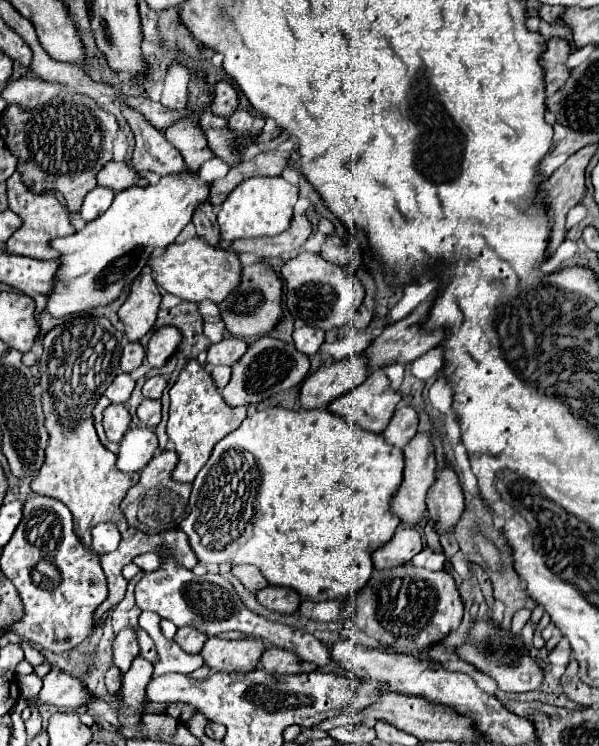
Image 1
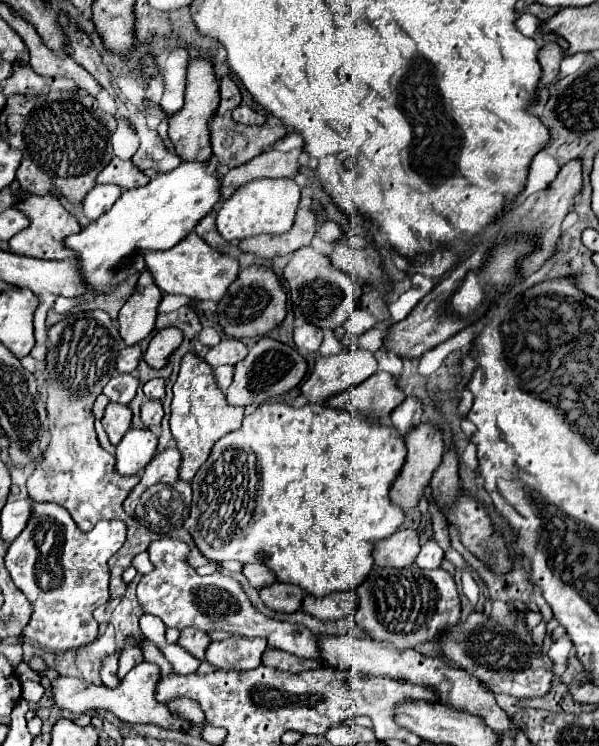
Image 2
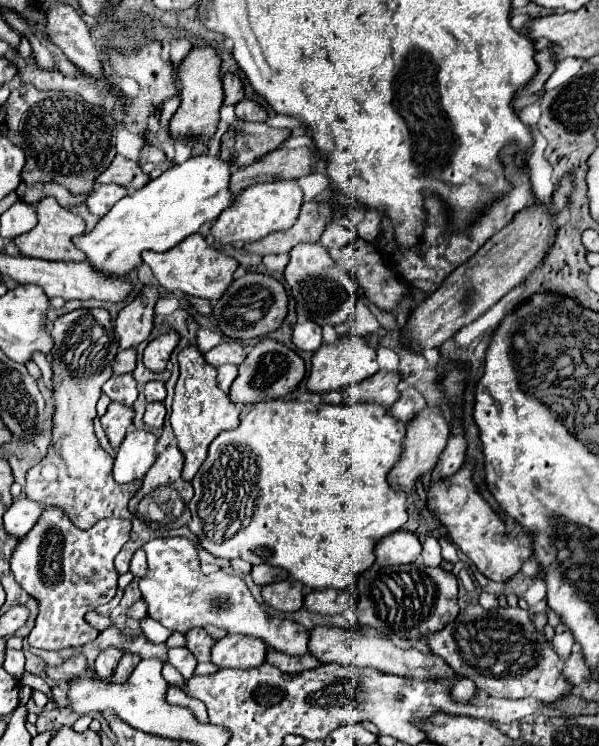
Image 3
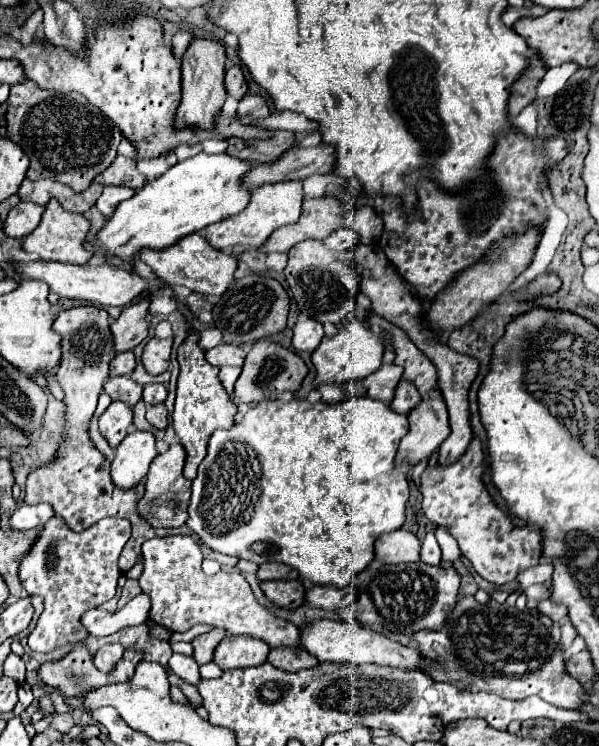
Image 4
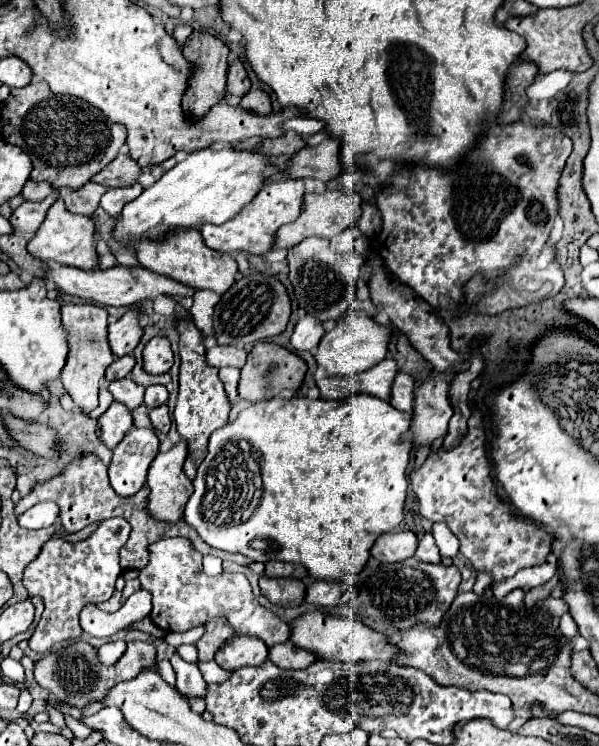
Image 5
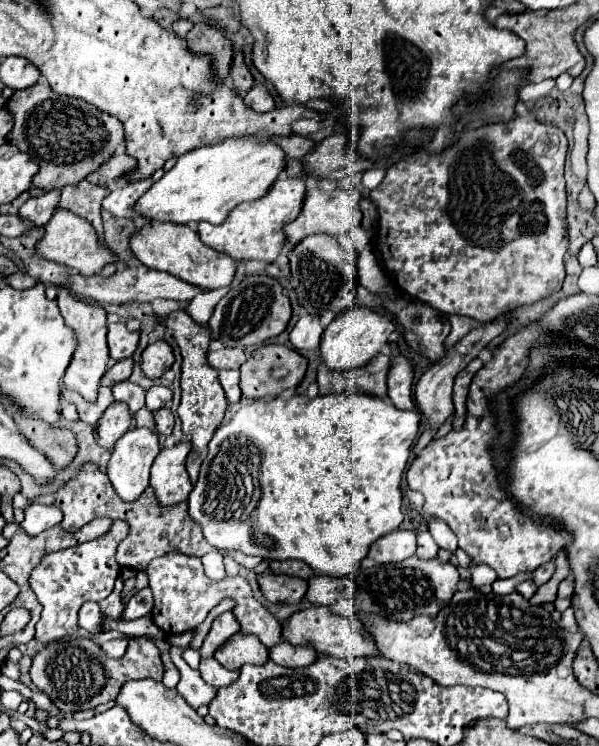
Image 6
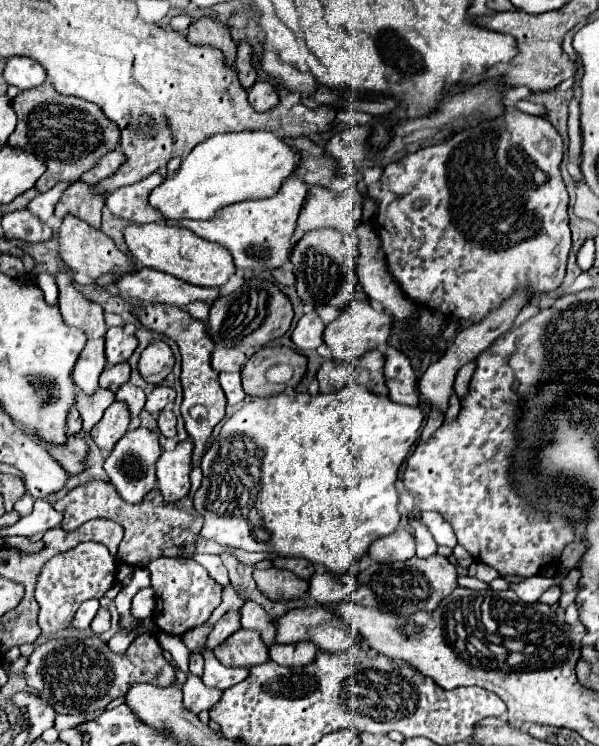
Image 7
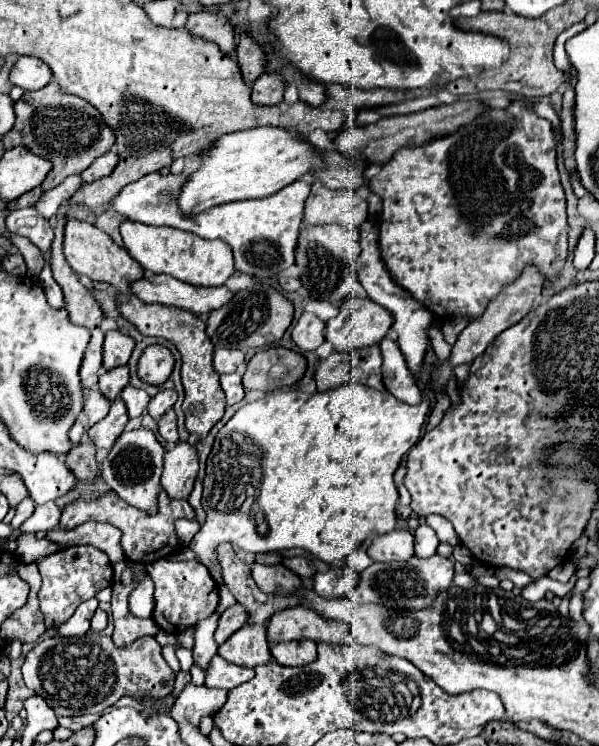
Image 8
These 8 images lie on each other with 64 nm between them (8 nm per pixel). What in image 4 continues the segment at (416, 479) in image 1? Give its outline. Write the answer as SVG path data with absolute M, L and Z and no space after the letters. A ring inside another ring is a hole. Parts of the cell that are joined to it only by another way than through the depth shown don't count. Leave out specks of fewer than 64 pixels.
M440 388L422 396L420 404L408 414L410 430L400 442L398 460L406 460L410 468L430 454L448 438L448 408Z

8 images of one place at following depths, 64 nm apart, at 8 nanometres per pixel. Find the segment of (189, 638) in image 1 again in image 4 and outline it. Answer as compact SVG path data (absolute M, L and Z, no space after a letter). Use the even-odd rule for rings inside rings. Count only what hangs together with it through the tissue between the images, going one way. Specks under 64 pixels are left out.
M212 628L210 632L198 636L192 646L194 646L194 658L198 664L206 664L212 660L212 652L214 648L226 638L226 630L222 628Z

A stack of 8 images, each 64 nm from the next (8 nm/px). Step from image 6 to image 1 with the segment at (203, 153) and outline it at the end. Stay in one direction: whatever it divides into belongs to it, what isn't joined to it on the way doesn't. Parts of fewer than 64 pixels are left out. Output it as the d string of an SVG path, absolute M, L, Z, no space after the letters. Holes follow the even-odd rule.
M192 170L162 176L158 184L148 184L144 188L134 186L118 192L112 206L102 216L88 222L84 230L52 240L52 248L62 252L62 264L46 312L56 318L74 316L116 300L122 288L132 284L146 266L154 248L158 250L174 244L182 228L192 222L196 208L208 202L208 196L210 184L200 180L198 172Z

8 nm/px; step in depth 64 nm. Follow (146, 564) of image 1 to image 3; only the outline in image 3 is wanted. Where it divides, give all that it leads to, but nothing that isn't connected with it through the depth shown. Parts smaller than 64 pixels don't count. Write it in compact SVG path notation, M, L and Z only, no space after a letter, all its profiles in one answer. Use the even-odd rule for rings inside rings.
M138 550L132 558L132 564L130 564L130 574L136 576L136 578L142 578L146 574L146 554L144 550Z

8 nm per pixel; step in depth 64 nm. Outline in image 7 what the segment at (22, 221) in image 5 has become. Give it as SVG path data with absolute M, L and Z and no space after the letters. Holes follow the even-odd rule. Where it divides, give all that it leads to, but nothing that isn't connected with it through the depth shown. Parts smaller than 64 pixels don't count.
M62 182L62 184L56 184L52 190L44 192L44 194L38 194L30 204L28 204L28 210L38 216L42 222L46 222L52 214L54 214L54 206L56 202L60 200L60 196L64 194L64 190L70 186L72 182Z

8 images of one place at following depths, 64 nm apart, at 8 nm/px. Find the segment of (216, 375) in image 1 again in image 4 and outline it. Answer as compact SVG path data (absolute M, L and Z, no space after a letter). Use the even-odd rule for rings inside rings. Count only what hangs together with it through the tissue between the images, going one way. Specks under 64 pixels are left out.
M222 366L220 368L220 382L226 388L230 398L234 398L234 382L238 380L238 376L240 376L240 368L236 368L236 366Z

